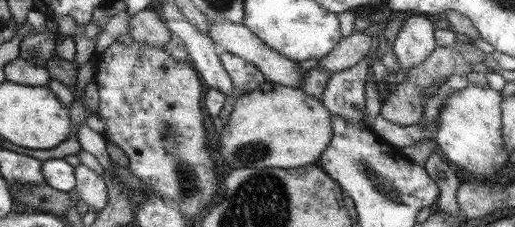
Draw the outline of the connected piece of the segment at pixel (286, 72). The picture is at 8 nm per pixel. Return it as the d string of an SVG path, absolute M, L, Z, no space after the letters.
M226 18L222 20L210 20L210 28L208 28L208 36L219 47L220 50L235 54L244 60L250 61L257 65L266 78L273 83L290 86L300 89L303 84L303 76L306 73L306 64L292 60L275 50L272 50L262 39L258 38L246 25L234 24Z

